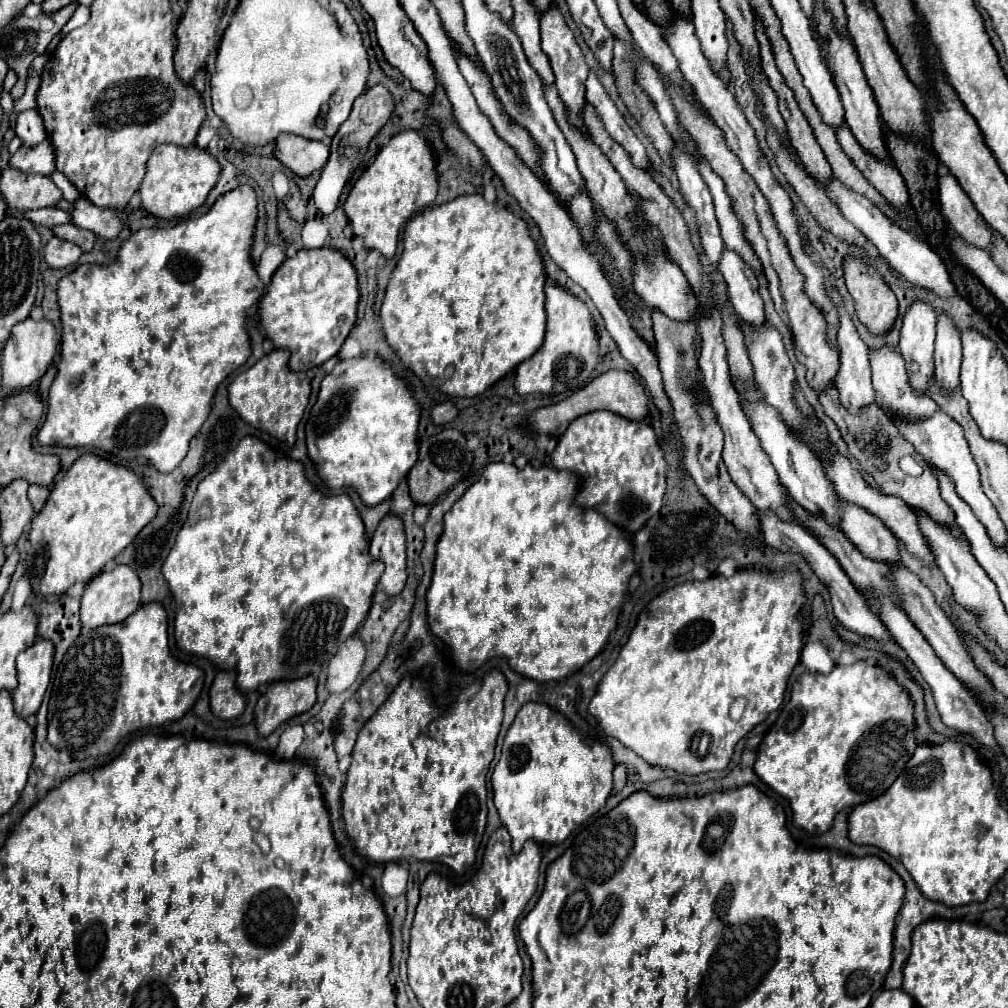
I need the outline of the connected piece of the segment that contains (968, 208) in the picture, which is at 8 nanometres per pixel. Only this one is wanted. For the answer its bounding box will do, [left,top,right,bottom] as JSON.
[939,176,993,250]

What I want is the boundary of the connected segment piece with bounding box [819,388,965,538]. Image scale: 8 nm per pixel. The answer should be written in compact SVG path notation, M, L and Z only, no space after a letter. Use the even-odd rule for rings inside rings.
M833 388L821 392L821 394L819 394L819 400L821 400L823 408L825 408L825 414L839 426L841 436L843 436L843 440L845 440L847 446L849 446L849 454L859 460L861 468L863 468L867 474L871 474L871 476L875 478L875 482L879 484L879 488L881 488L885 494L893 494L893 496L903 498L903 500L905 500L907 504L911 504L913 508L917 508L917 510L929 514L929 518L935 518L937 524L945 524L957 538L965 538L965 534L961 532L961 528L957 528L957 522L953 522L953 510L949 510L949 504L943 502L941 492L937 490L937 476L935 476L933 468L927 466L927 462L921 462L923 458L913 450L913 444L909 444L909 442L901 436L901 432L897 430L895 422L891 422L891 420L885 416L885 412L883 412L877 404L867 406L861 414L853 416L853 414L849 414L849 412L841 406L839 394L837 394L837 390L833 390ZM907 454L911 454L911 456L923 466L923 474L921 474L921 476L917 476L917 478L915 478L915 476L909 476L909 474L905 474L905 472L899 468L899 460L901 460L903 456L907 456Z

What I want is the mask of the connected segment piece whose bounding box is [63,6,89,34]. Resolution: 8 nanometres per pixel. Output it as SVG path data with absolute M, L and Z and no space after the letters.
M79 6L79 8L75 10L75 14L69 18L69 22L63 26L63 34L71 32L71 30L77 28L77 26L83 26L87 20L89 20L89 8L87 8L87 6Z

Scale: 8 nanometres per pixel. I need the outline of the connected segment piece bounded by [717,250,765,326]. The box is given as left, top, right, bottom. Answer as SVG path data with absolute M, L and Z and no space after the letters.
M731 250L723 252L721 264L717 268L721 270L727 282L729 300L737 316L749 326L765 324L765 310L763 310L763 300L759 296L759 284L751 268Z

